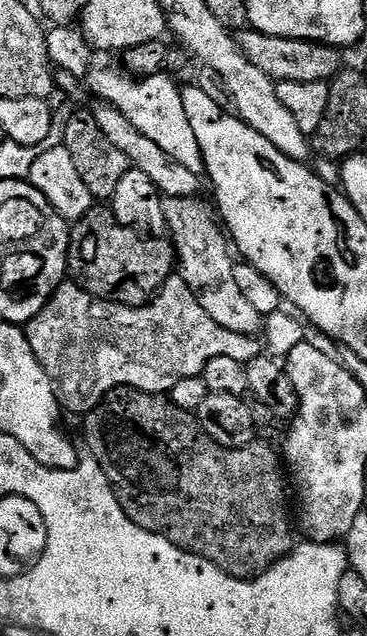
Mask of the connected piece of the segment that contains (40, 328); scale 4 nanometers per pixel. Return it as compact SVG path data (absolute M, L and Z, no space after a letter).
M180 275L169 277L152 301L136 307L95 299L76 283L62 283L29 322L25 337L31 343L31 351L35 351L35 359L39 359L43 371L47 371L51 379L57 393L57 404L66 414L78 415L94 409L113 389L142 389L165 395L179 379L200 377L206 362L219 355L248 363L263 353L262 342L257 337L239 335L235 331L227 331L227 327L219 327L219 323L203 311L197 297Z

